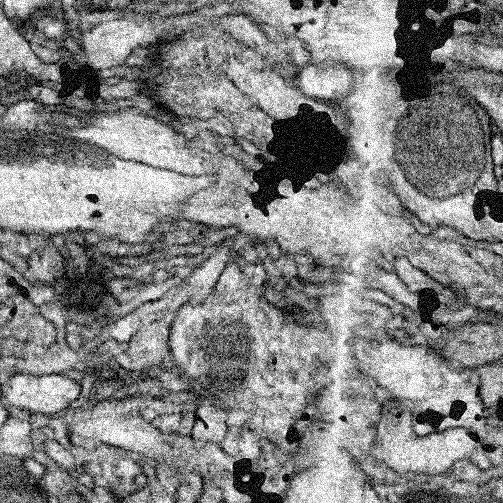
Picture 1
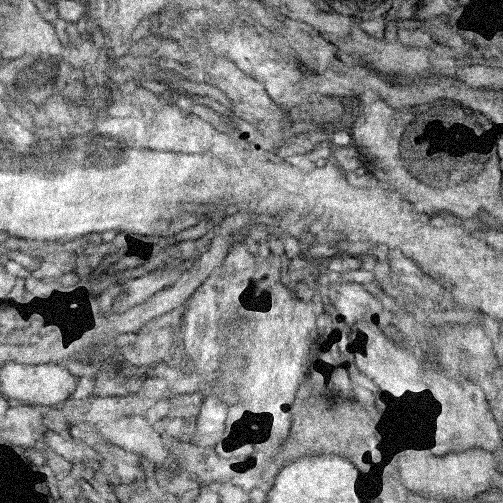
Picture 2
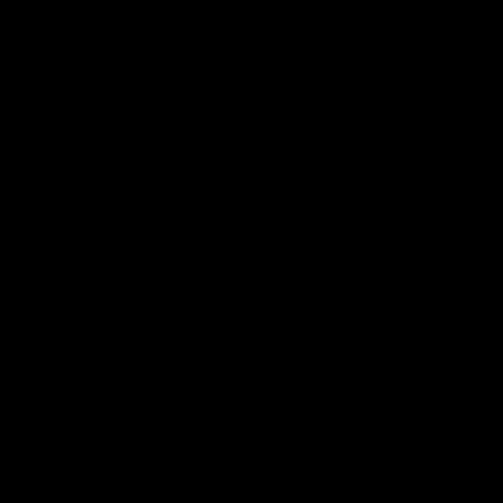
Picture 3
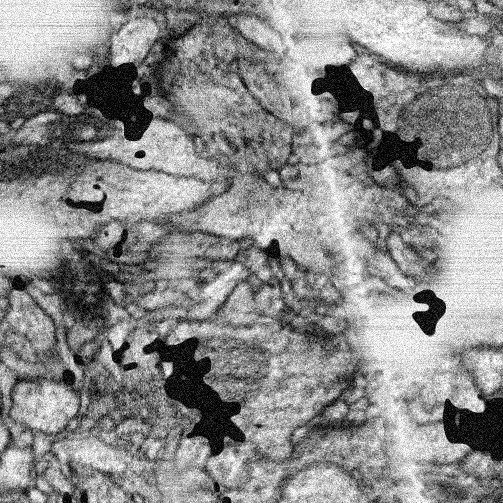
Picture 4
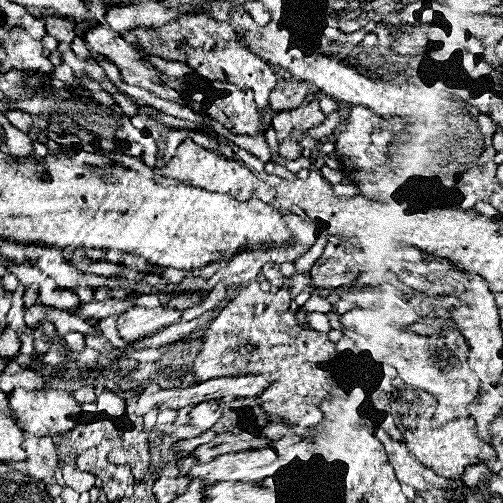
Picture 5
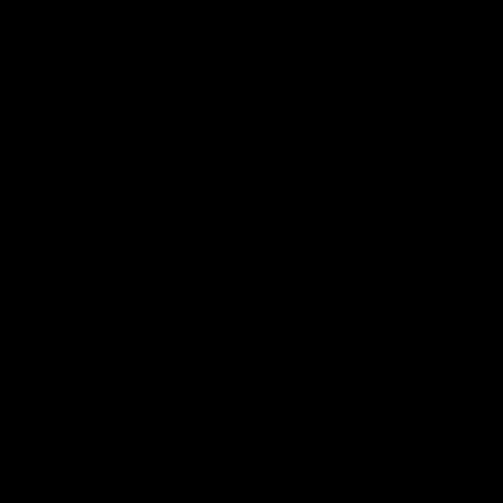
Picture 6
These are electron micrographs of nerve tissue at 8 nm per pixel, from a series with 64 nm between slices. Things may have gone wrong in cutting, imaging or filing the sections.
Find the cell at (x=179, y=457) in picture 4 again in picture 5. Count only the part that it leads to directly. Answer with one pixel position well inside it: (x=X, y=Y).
(x=205, y=416)

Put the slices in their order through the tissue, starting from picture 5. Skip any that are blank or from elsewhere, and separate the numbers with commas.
5, 2, 1, 4

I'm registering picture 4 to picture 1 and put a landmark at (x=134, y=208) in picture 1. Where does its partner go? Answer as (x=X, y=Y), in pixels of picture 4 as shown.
(x=144, y=220)

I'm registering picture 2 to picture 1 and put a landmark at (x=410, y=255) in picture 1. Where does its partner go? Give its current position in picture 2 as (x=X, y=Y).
(x=403, y=245)

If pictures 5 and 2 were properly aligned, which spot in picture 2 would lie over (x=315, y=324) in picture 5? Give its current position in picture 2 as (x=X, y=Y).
(x=302, y=294)

